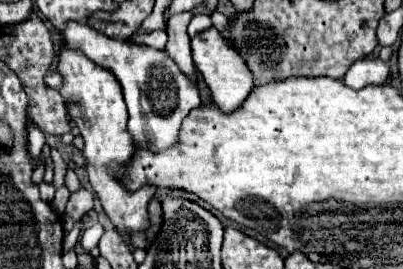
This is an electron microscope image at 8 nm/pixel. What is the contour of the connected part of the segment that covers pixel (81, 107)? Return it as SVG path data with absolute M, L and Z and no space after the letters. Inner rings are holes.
M63 47L63 53L59 57L59 73L65 79L59 91L63 99L71 103L67 105L67 113L77 123L81 137L85 141L83 149L83 155L87 159L85 169L89 175L89 183L93 185L93 191L97 193L103 205L103 211L113 221L119 233L133 233L137 229L147 229L149 227L147 203L157 189L143 185L137 191L129 191L125 189L121 179L117 179L117 175L113 173L113 165L117 167L129 165L135 153L135 147L127 133L127 107L119 83L115 81L113 73L91 63L83 53L71 51L67 47Z

